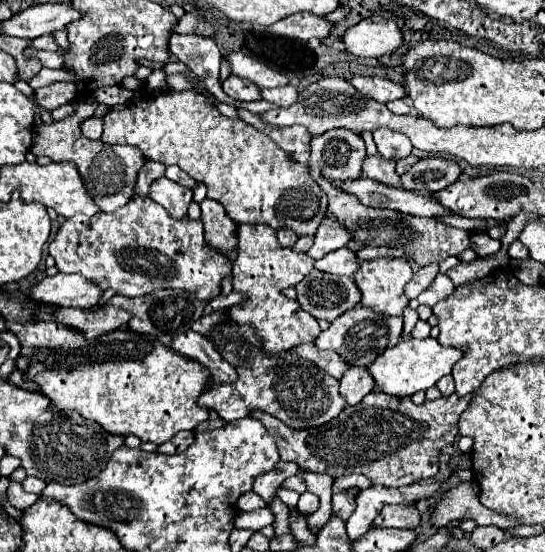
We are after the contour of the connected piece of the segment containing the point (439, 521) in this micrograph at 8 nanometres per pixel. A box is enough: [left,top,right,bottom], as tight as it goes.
[432,483,518,529]

